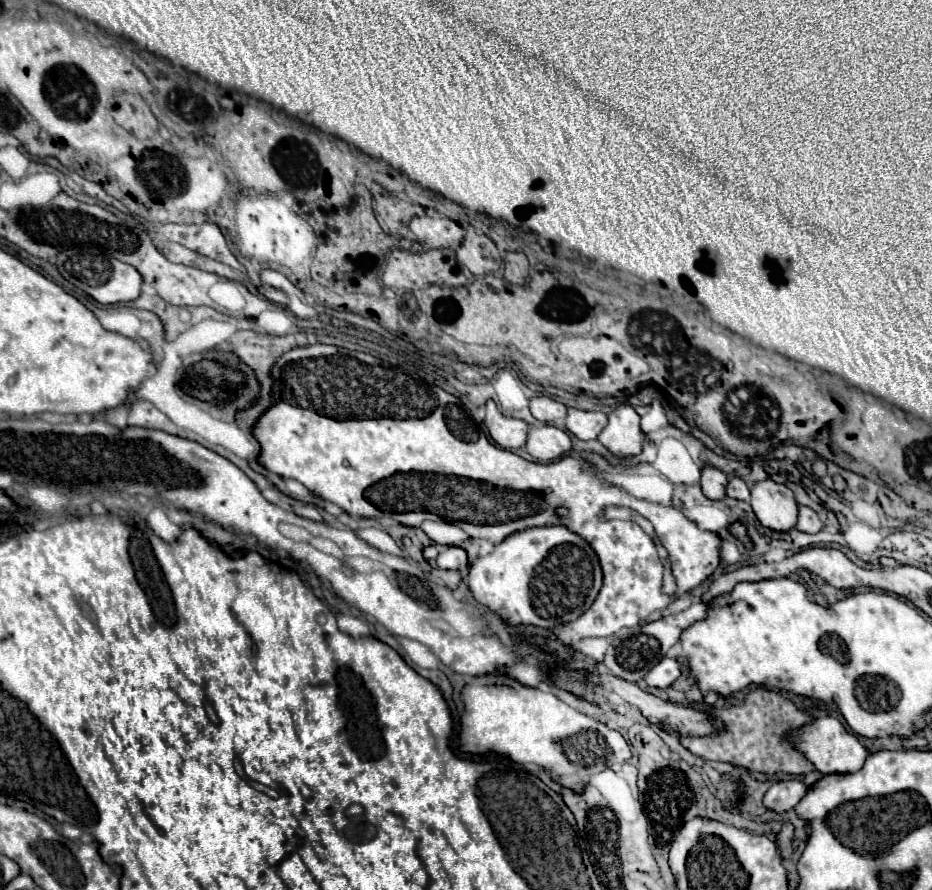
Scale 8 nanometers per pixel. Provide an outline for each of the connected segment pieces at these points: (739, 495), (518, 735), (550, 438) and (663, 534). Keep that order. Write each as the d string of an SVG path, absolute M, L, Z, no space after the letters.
M732 477L728 483L728 497L750 501L750 489L748 489L746 481L742 481L740 477Z
M482 675L474 677L470 685L462 691L462 701L466 705L466 711L462 715L462 733L460 733L460 747L466 753L500 753L504 757L510 757L514 763L536 763L542 767L548 767L550 775L558 779L560 785L574 789L576 793L584 787L584 769L594 763L596 757L602 757L612 763L622 763L630 759L630 747L626 745L624 737L618 731L608 729L606 725L574 711L564 701L560 701L552 693L544 693L540 689L530 689L520 685L518 681L510 679L508 675Z
M532 425L526 439L526 451L540 463L560 459L572 449L570 437L554 425Z
M632 499L624 507L632 507L638 513L644 511L642 515L646 515L652 521L658 537L662 539L662 545L670 551L672 573L676 577L680 595L684 595L690 589L698 587L702 581L706 581L718 569L718 565L720 565L720 547L722 547L720 537L716 533L702 531L694 521L686 519L686 515L680 509L670 507L670 505L650 503L650 501L644 501L644 499Z

